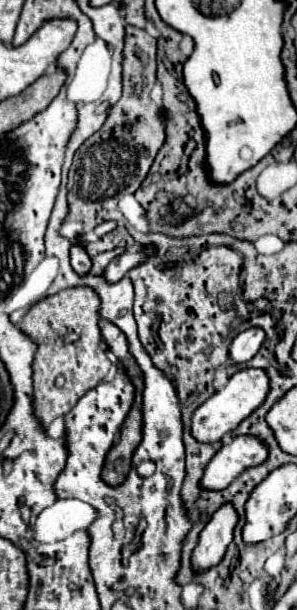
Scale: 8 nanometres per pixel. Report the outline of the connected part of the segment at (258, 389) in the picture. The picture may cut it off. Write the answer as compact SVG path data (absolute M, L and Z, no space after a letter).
M240 369L236 371L224 389L216 391L206 403L202 403L194 415L192 415L192 435L200 441L200 443L214 443L220 441L226 433L232 433L248 415L252 415L252 411L256 411L260 407L260 403L264 403L264 399L268 397L268 387L270 387L270 379L268 373L264 369Z

